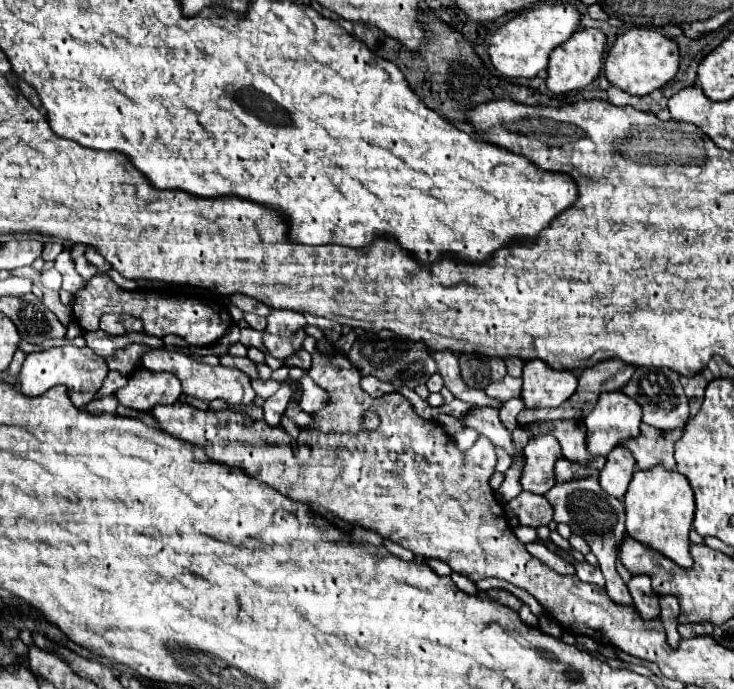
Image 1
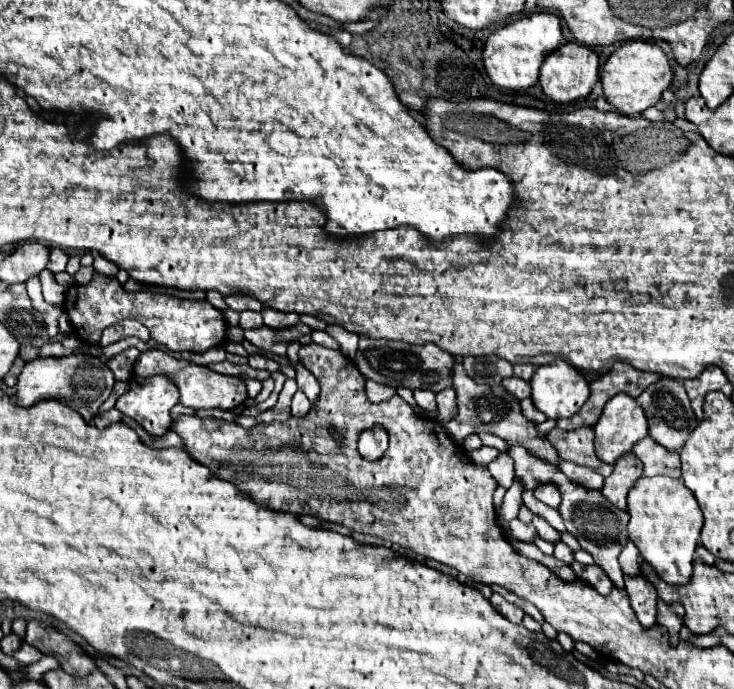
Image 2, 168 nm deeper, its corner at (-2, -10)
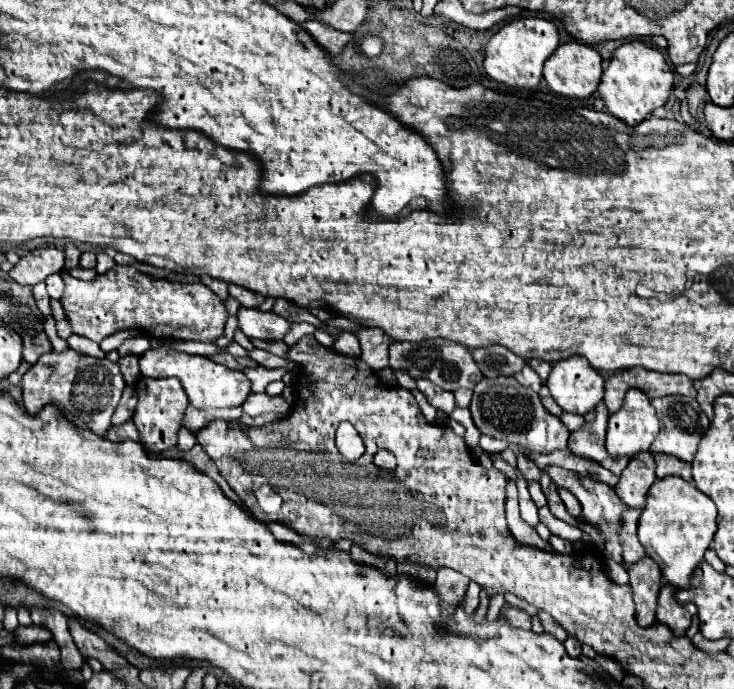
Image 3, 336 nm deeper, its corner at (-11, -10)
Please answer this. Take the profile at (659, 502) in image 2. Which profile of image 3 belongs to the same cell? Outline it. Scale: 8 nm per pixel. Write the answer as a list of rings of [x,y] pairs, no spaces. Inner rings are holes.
[[[676,475],[654,481],[646,495],[646,507],[640,515],[638,537],[646,553],[658,561],[662,575],[670,585],[678,589],[690,587],[694,567],[704,559],[704,551],[716,533],[716,517],[716,505],[694,483]]]

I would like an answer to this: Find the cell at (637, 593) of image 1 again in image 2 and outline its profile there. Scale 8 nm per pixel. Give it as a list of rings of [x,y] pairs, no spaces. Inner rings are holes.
[[[625,575],[625,589],[629,593],[629,601],[639,623],[645,629],[653,627],[657,615],[657,591],[653,583],[643,575],[635,575],[635,577]]]

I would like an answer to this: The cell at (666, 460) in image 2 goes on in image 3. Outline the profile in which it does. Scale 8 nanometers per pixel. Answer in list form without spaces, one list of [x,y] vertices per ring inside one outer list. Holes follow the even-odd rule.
[[[654,453],[656,459],[656,475],[658,477],[668,477],[668,475],[680,475],[686,481],[692,481],[692,473],[690,473],[690,463],[674,457],[674,455],[666,455],[666,453]]]

